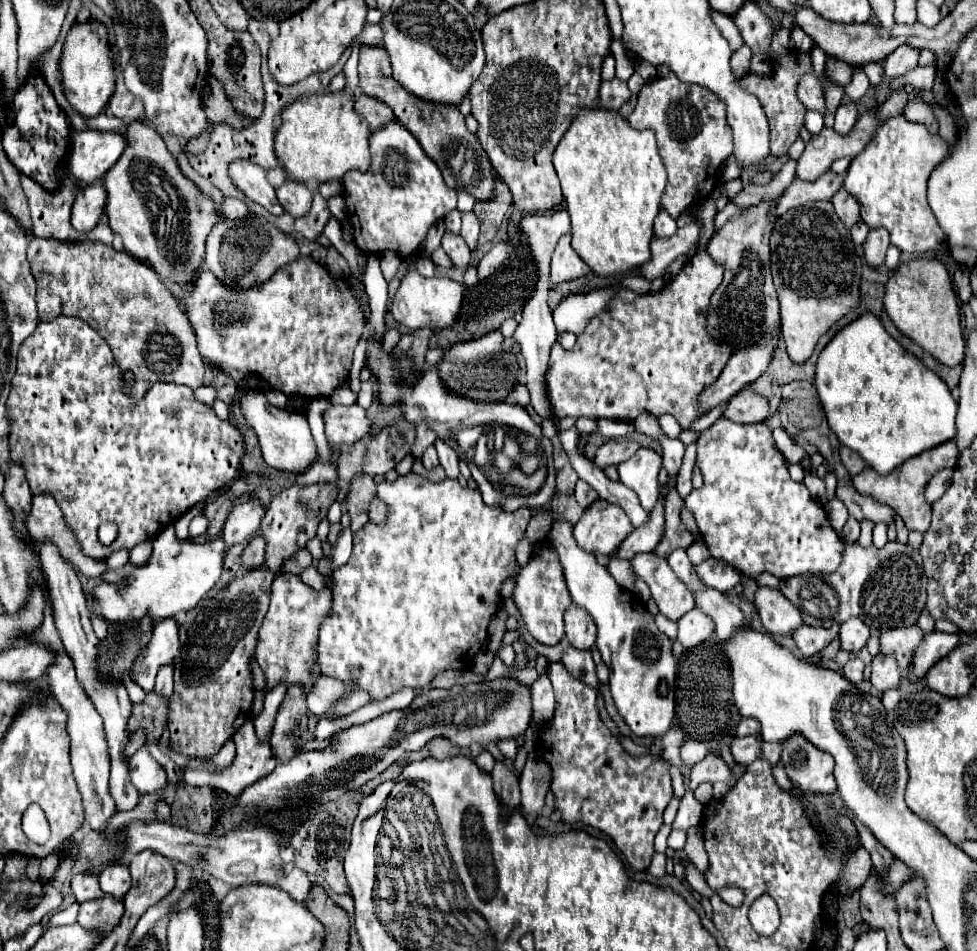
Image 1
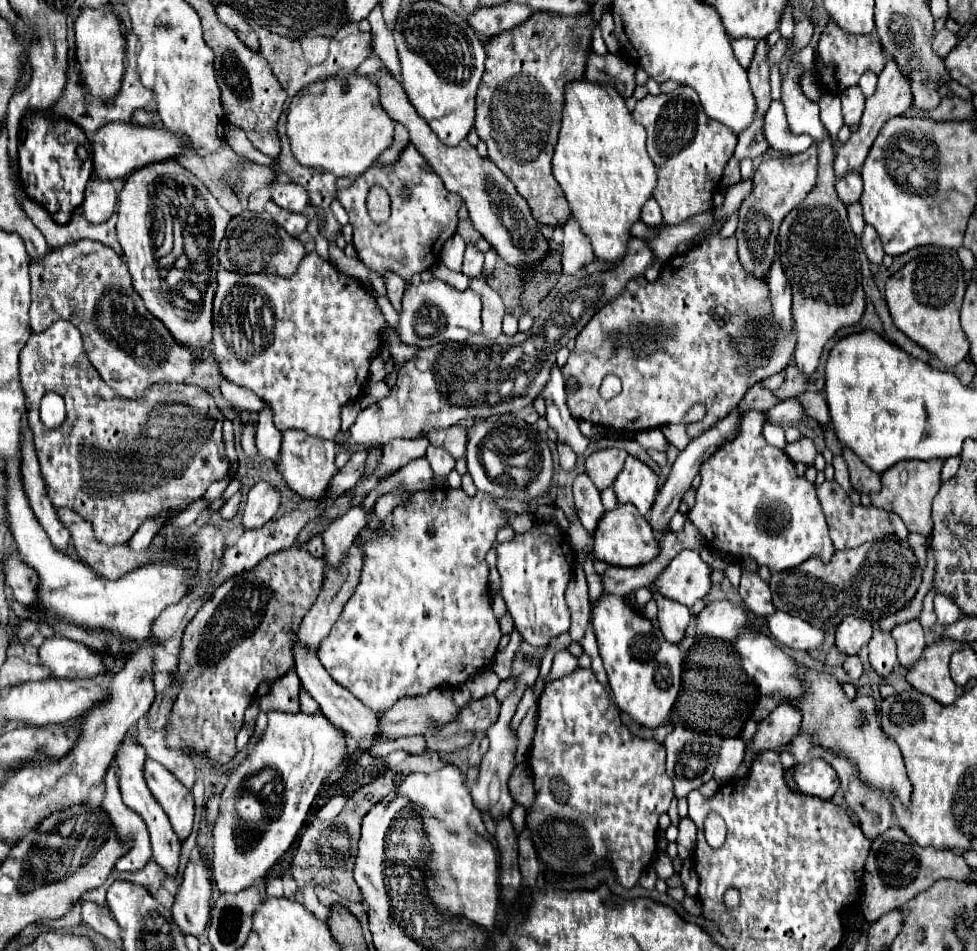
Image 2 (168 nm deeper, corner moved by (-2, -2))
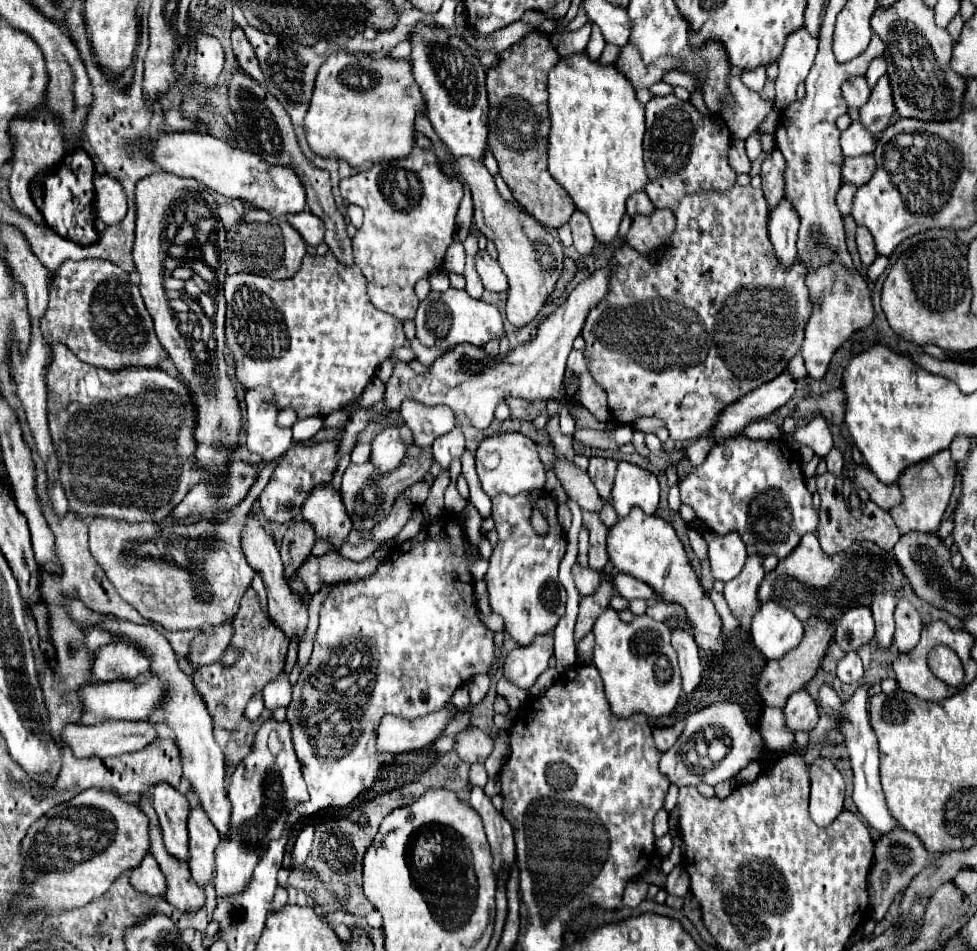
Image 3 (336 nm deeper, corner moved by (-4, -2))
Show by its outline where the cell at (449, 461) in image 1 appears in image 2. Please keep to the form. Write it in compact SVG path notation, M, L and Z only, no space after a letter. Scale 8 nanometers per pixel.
M453 425L453 427L445 427L445 429L433 429L425 433L431 441L431 445L443 447L451 453L451 457L461 459L465 457L465 439L467 439L467 431L461 425Z

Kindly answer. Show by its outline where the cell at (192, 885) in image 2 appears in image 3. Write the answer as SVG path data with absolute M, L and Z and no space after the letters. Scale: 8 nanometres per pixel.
M201 803L191 807L191 813L187 817L189 825L189 867L191 875L197 881L197 885L205 887L205 883L213 877L213 863L215 863L215 847L221 841L221 835L217 833L217 827L209 821L209 815L205 809L201 809Z

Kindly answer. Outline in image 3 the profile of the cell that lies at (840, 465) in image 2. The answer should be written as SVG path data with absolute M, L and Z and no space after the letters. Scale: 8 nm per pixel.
M833 447L833 449L827 453L825 461L827 461L827 471L829 471L829 473L837 475L837 473L843 471L843 463L845 463L845 461L843 461L843 455L841 455L841 451L839 451L837 447Z

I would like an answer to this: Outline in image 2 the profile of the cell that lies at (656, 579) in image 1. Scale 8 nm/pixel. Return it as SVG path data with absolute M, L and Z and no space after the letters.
M655 597L655 601L659 607L657 619L659 619L665 639L669 643L679 643L683 639L683 633L685 633L689 621L691 621L689 607L679 605L677 601L671 601L669 597Z

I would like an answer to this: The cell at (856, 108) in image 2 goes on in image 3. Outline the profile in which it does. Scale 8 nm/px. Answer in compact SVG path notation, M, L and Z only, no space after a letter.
M851 77L843 83L843 97L849 107L859 109L861 105L867 103L869 95L871 95L871 89L869 89L865 77Z

